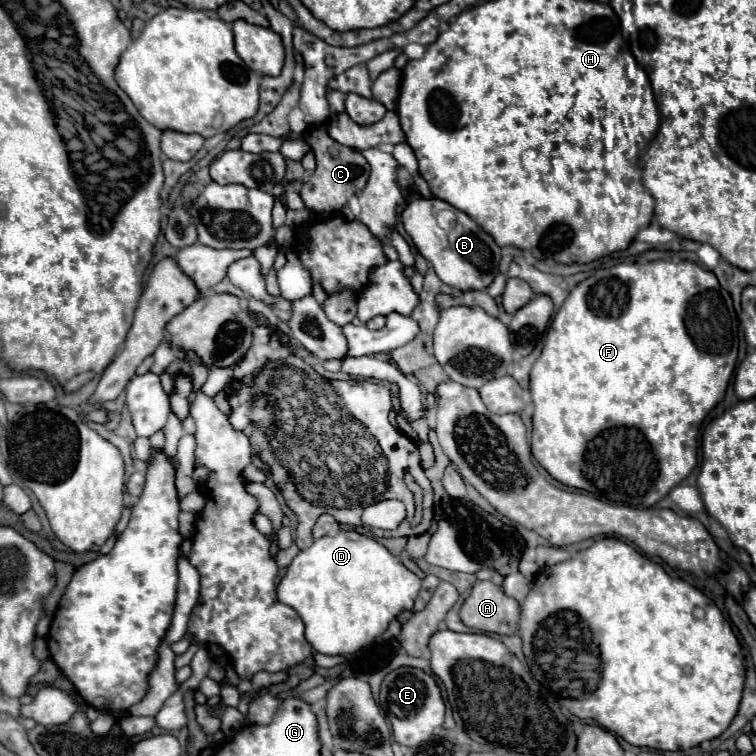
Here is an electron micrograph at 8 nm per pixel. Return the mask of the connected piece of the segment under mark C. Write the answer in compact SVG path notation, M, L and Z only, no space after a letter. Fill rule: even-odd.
M319 126L309 128L305 132L305 142L311 144L315 152L317 170L313 172L309 182L301 186L299 196L305 202L305 206L315 206L315 210L319 212L329 212L329 214L337 212L339 208L345 206L349 196L355 196L357 192L361 192L361 188L365 188L367 178L369 178L369 164L359 150L353 150L349 146L335 142L329 136L327 128L319 128Z

